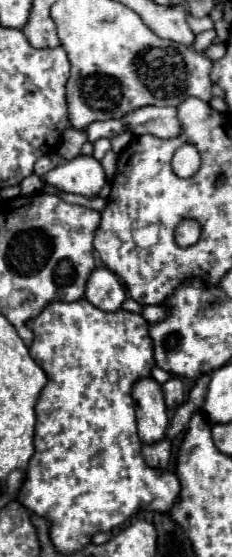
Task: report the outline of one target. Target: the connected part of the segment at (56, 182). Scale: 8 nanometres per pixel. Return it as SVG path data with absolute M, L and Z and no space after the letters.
M80 153L74 159L54 167L44 177L44 181L68 193L94 197L106 183L106 177L104 177L104 169L100 161L96 161L92 155Z

